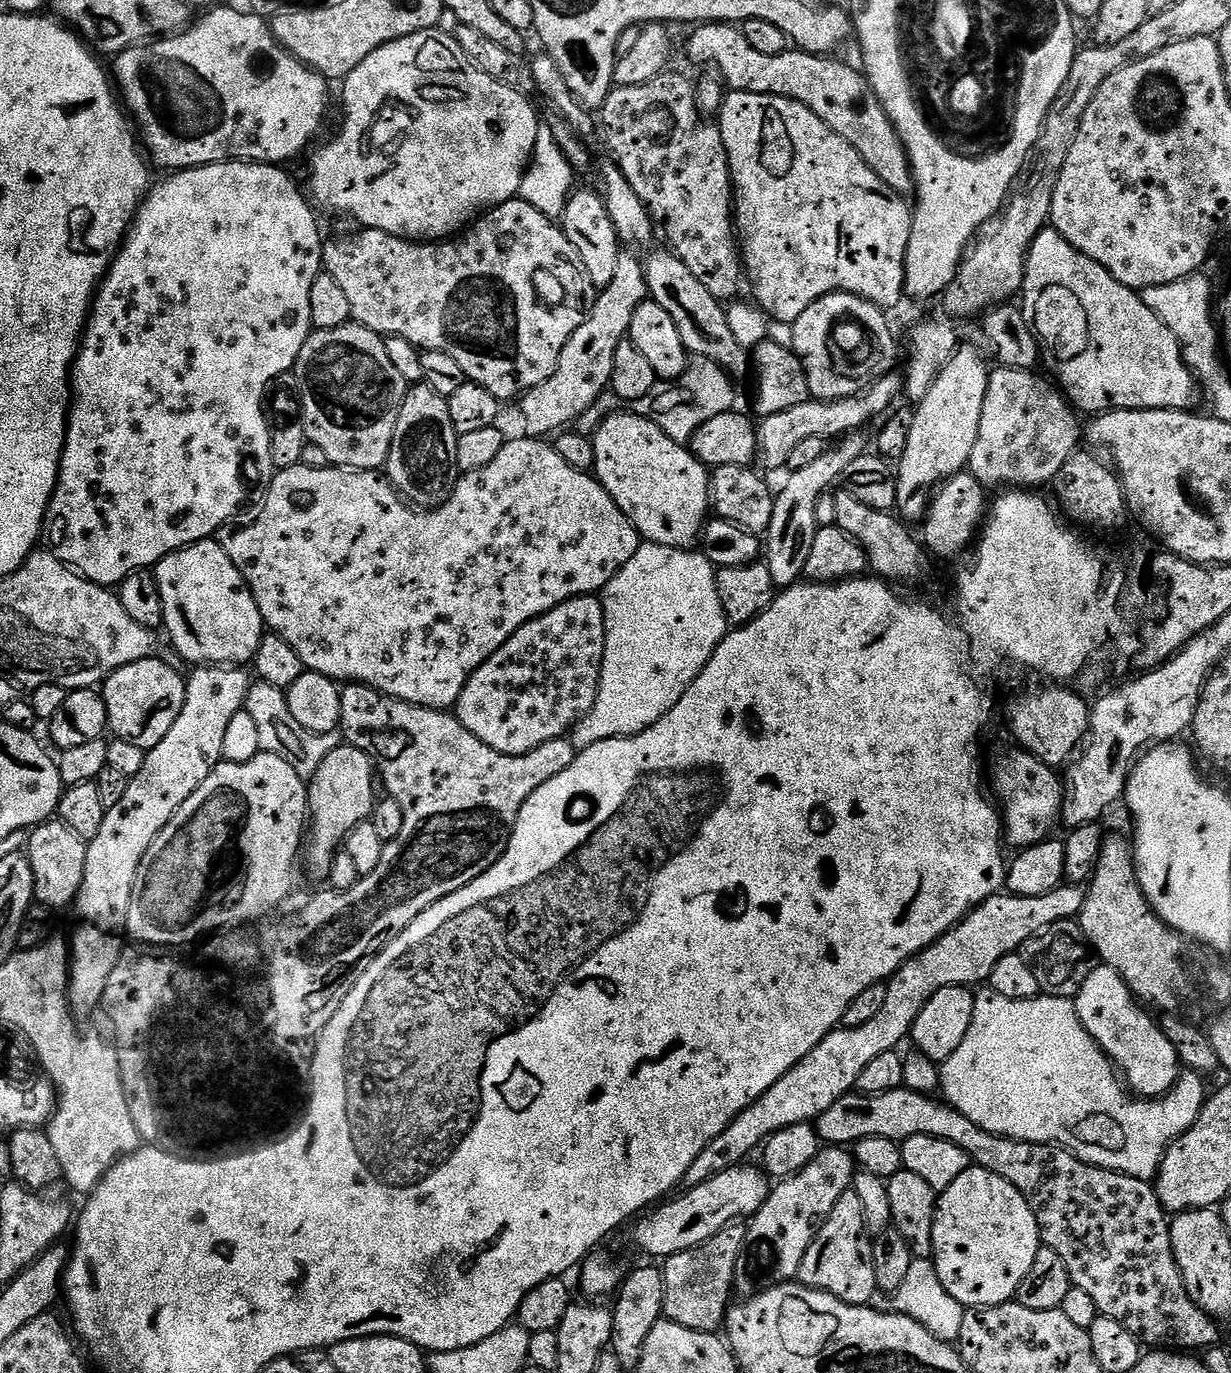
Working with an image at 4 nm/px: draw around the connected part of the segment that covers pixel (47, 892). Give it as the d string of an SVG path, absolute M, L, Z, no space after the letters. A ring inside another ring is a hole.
M52 818L45 823L39 823L31 829L28 844L26 840L26 855L30 866L34 870L34 886L36 887L35 899L39 901L43 907L53 910L59 910L73 903L76 895L80 892L82 886L82 878L86 870L86 850L87 843L78 834L74 834L74 830L70 830L70 826L66 826L58 818Z

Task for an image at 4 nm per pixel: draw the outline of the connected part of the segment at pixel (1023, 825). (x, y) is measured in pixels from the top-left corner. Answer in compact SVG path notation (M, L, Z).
M1015 751L1000 752L993 758L992 788L996 791L995 799L1002 813L1002 832L1007 847L1023 850L1040 844L1053 835L1052 823L1060 820L1064 788L1057 769L1046 766L1029 752Z

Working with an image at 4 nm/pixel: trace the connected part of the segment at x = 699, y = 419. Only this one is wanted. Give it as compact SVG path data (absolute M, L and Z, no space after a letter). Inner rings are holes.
M697 359L689 363L684 375L673 387L676 389L673 390L672 396L661 398L660 404L665 409L660 408L654 413L656 425L674 442L687 445L699 432L700 427L710 422L710 418L718 418L718 414L733 411L735 404L732 403L735 402L736 396L732 393L732 387L734 384L728 373L713 360Z

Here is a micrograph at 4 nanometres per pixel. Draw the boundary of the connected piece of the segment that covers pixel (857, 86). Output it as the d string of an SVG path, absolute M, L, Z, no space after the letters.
M705 22L695 29L696 32L688 40L688 56L696 64L713 64L720 73L719 79L731 91L734 92L749 92L750 94L766 94L767 96L781 96L782 98L790 98L797 100L802 106L806 106L814 114L818 114L818 118L822 118L822 122L826 122L826 126L830 126L832 132L837 132L842 138L846 138L846 142L850 142L850 146L854 146L854 150L858 150L860 157L866 162L866 166L870 166L870 170L874 170L874 174L878 174L878 178L882 178L882 182L886 182L886 186L890 186L892 192L897 192L899 196L905 198L911 197L914 192L914 177L912 174L912 164L908 161L908 151L904 149L904 143L898 138L898 134L894 130L894 126L890 122L890 118L886 114L886 110L882 106L882 102L878 98L878 94L874 94L874 90L870 86L867 76L859 67L851 68L848 64L843 64L840 60L832 60L836 58L829 58L824 54L817 54L815 52L802 52L799 50L789 50L782 54L762 54L758 50L753 50L750 47L750 42L746 42L743 31L739 27L733 26L728 22Z

